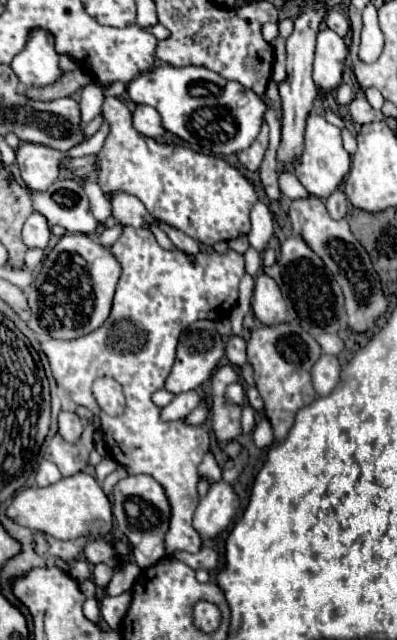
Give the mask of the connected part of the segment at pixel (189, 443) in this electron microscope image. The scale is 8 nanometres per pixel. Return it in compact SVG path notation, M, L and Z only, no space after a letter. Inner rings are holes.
M125 226L119 240L111 246L113 256L121 264L121 278L117 284L115 300L111 316L105 320L101 328L95 332L81 336L79 340L47 340L41 342L41 350L45 352L53 378L57 380L57 386L63 388L71 400L79 406L89 408L95 416L101 418L101 430L107 444L107 450L115 462L127 468L129 474L147 474L155 478L169 500L171 506L171 520L169 530L165 534L165 554L173 556L175 552L199 552L201 538L191 526L191 516L197 508L199 494L197 494L197 466L203 460L203 456L209 452L209 432L203 426L187 426L183 420L177 422L163 422L159 420L159 408L151 402L151 394L155 390L161 390L165 384L165 378L175 362L175 346L181 330L197 320L209 318L217 320L217 316L227 318L233 310L233 304L239 296L239 282L245 274L245 256L227 250L227 252L199 252L199 254L187 254L183 250L165 250L157 244L153 232L149 228L131 228ZM111 376L119 384L123 384L123 392L127 398L125 412L121 416L107 416L95 402L91 394L91 384L95 378Z

